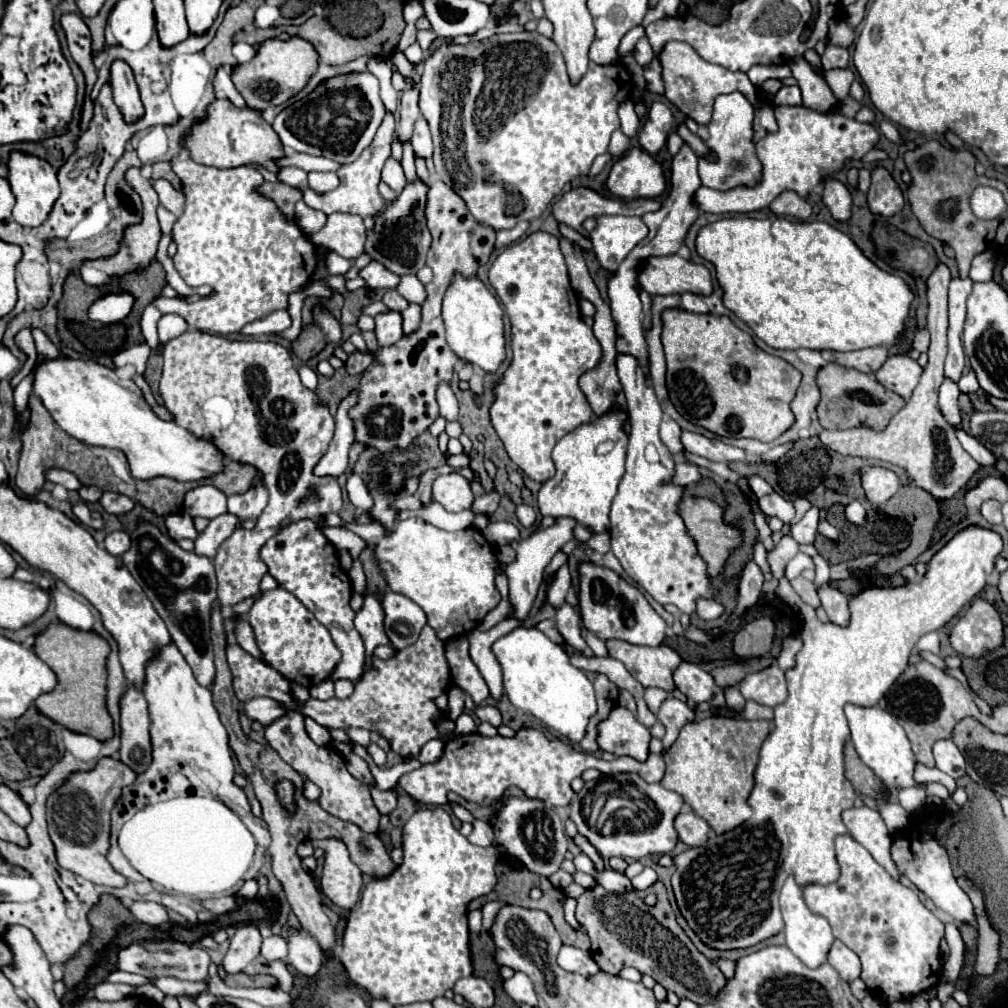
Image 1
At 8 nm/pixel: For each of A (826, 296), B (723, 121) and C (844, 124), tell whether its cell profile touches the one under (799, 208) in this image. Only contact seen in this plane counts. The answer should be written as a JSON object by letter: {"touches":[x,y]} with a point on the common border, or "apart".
{"A":{"touches":[779,216]},"B":"apart","C":{"touches":[783,191]}}

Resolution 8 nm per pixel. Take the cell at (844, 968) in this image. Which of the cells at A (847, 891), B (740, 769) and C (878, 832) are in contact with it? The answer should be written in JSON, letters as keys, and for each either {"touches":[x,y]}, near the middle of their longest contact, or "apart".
{"A":{"touches":[854,953]},"B":"apart","C":"apart"}

